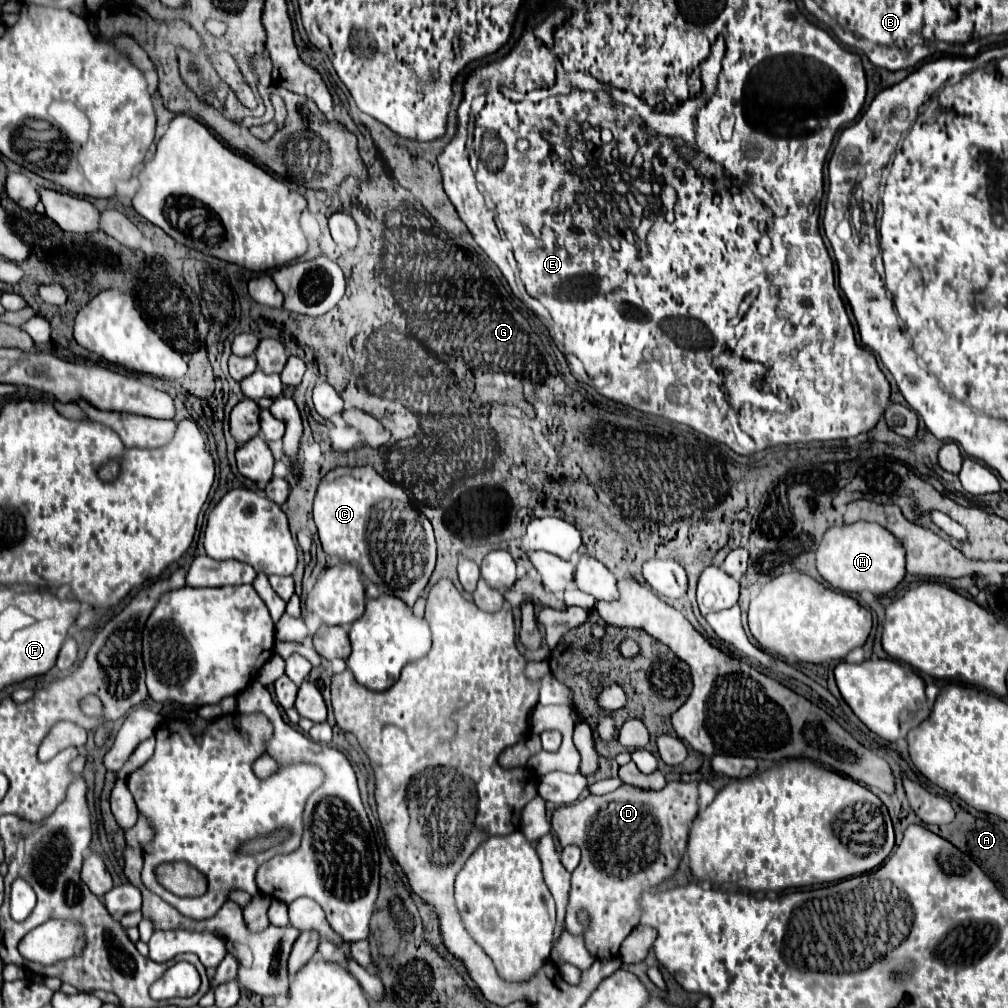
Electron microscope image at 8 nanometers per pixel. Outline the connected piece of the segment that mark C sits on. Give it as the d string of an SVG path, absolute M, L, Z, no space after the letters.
M372 466L334 468L322 478L318 486L318 492L314 498L314 522L326 554L338 556L340 560L356 564L374 584L380 586L384 594L392 594L404 600L408 606L414 606L414 602L420 598L420 594L424 592L434 572L436 540L434 540L430 520L412 508L410 498L406 496L404 490L400 492L394 484L386 482Z

